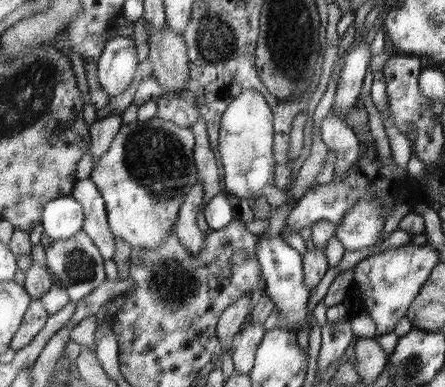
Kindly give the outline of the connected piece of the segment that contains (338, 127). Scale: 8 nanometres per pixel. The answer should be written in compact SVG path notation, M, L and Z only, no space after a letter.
M330 110L320 123L322 141L335 151L336 161L333 177L347 175L353 161L359 158L359 141L356 134L340 119L338 112Z

